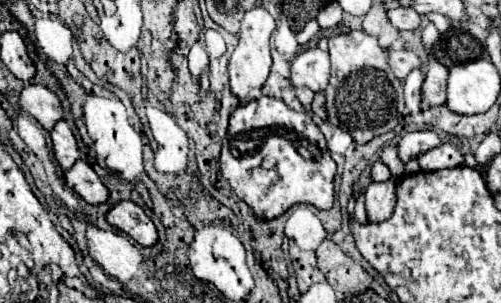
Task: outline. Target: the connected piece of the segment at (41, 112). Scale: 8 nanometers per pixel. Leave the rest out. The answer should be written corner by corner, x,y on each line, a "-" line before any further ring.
28,84
20,92
20,108
34,116
46,130
54,128
54,124
62,118
60,100
42,84

